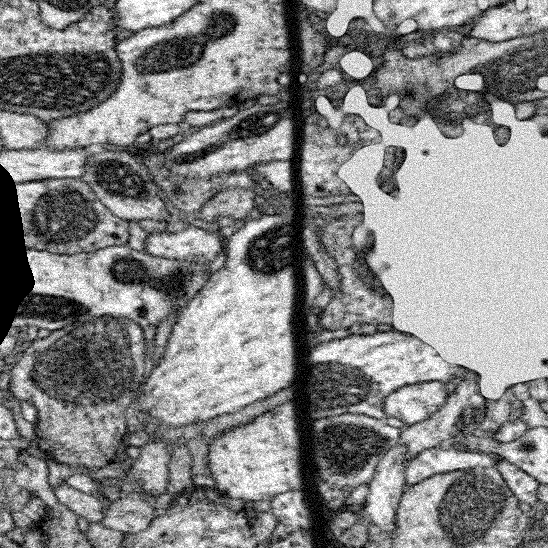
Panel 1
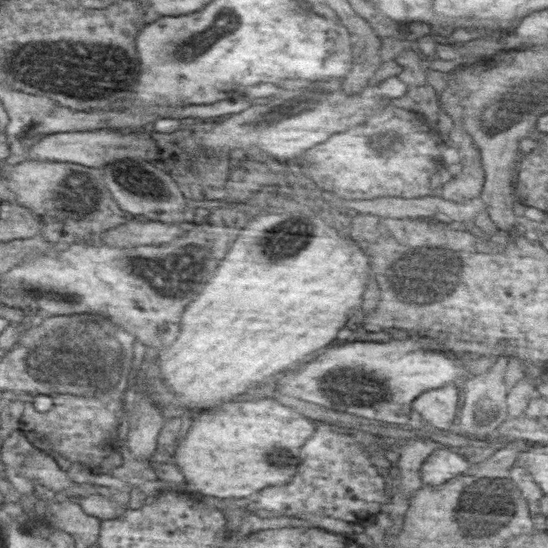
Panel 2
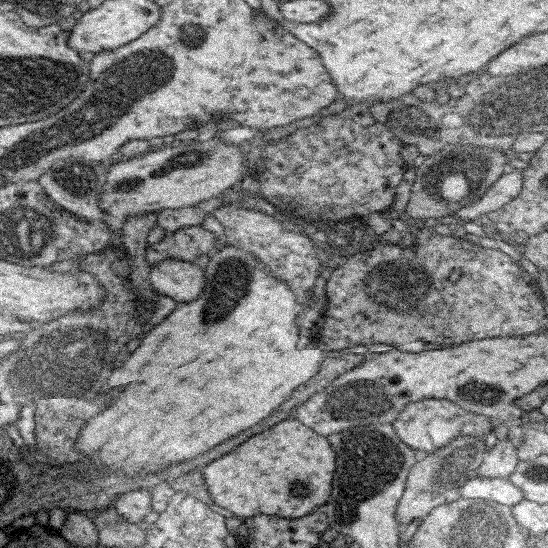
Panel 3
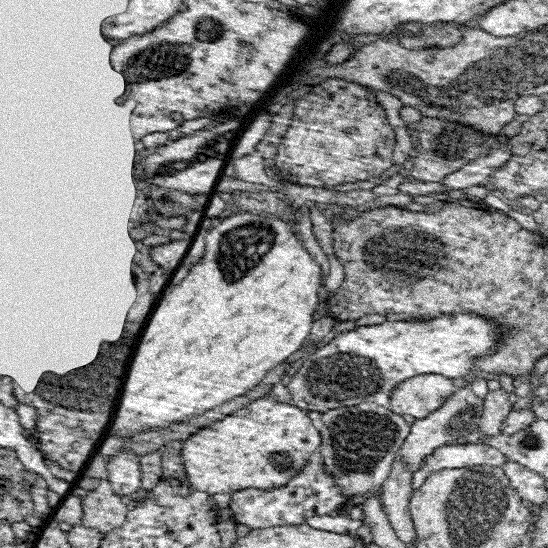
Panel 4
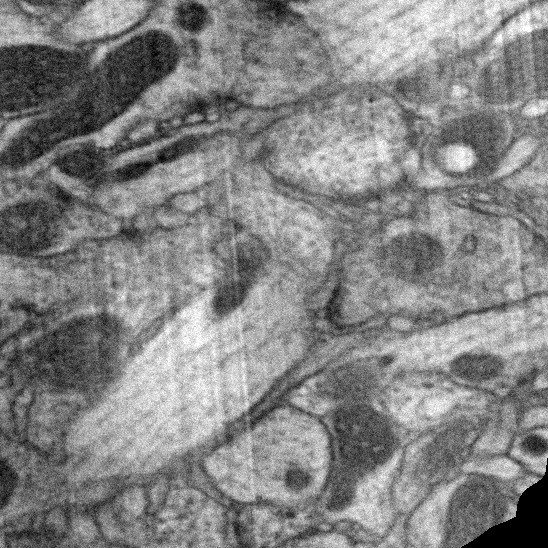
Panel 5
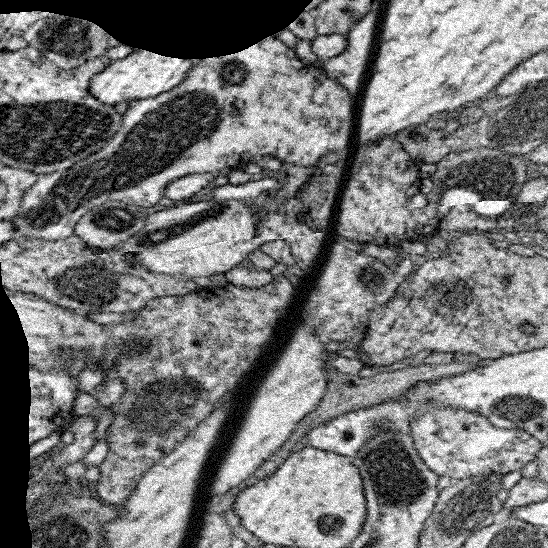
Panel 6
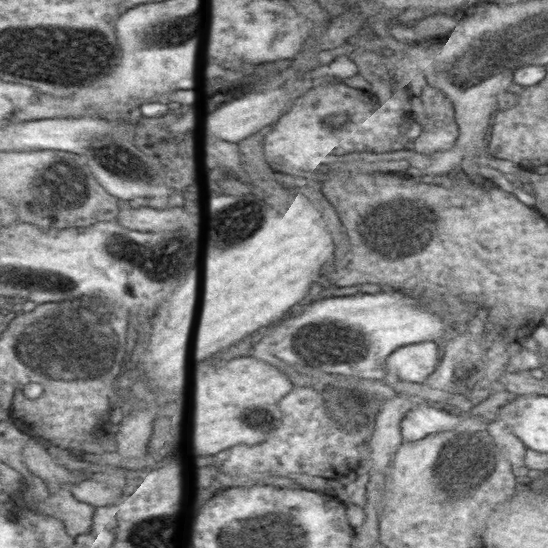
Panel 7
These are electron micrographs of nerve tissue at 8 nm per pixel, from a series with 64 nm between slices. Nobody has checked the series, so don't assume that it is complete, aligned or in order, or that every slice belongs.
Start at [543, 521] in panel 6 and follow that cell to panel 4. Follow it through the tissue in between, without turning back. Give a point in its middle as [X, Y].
[454, 456]

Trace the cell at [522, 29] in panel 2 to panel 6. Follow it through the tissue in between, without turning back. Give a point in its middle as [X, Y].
[547, 64]

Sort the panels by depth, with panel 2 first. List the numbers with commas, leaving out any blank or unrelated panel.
2, 7, 1, 4, 3, 5, 6

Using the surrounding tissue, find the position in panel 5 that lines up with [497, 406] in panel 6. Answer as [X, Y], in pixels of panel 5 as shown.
[460, 363]

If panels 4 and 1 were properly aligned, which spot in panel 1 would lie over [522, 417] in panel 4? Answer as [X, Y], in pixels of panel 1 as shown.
[521, 422]

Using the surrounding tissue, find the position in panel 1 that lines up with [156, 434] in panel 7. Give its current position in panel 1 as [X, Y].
[176, 456]

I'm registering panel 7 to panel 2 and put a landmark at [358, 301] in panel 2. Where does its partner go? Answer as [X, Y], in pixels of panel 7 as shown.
[331, 257]

